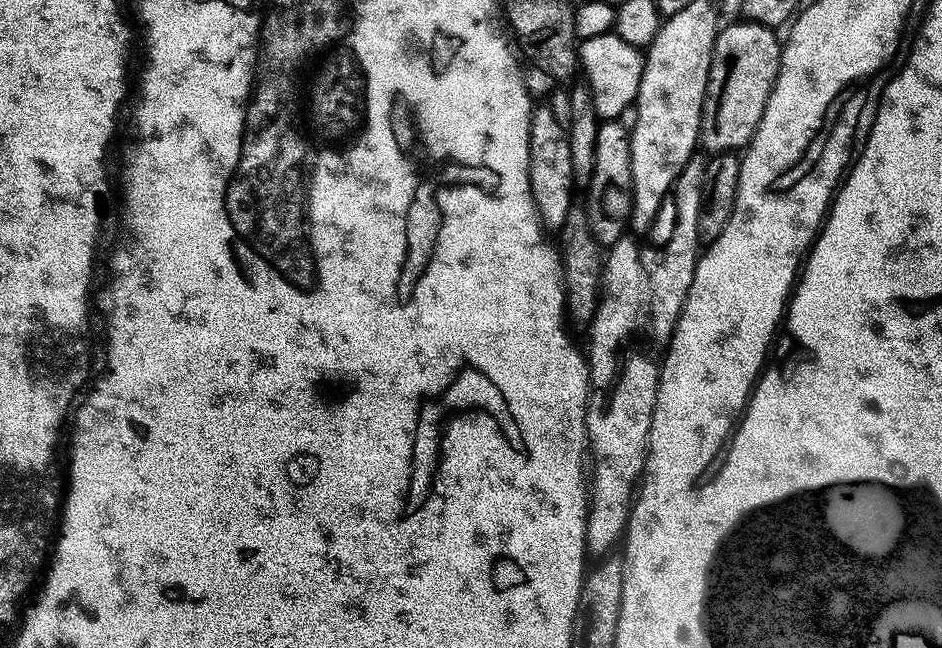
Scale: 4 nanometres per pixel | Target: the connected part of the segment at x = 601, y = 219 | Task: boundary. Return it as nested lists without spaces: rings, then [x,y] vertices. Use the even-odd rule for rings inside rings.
[[[603,121],[595,138],[594,170],[587,185],[588,200],[585,208],[590,218],[590,228],[601,247],[612,247],[625,235],[632,215],[632,141],[631,131],[620,121]]]

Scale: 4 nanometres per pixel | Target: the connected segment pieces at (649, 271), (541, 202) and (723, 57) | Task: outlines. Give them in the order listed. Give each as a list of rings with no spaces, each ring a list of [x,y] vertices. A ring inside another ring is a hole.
[[[699,158],[686,162],[670,193],[670,204],[676,207],[676,221],[672,224],[672,233],[669,234],[668,241],[661,248],[645,247],[640,254],[646,281],[646,312],[650,317],[650,328],[652,324],[652,336],[660,346],[667,345],[672,338],[680,311],[686,302],[686,294],[690,290],[690,282],[694,282],[696,261],[702,255],[698,218],[706,195],[704,165],[705,161]]]
[[[550,106],[537,107],[532,113],[532,129],[530,130],[530,170],[528,177],[532,179],[532,193],[536,209],[546,221],[547,227],[558,230],[564,224],[568,211],[572,209],[574,197],[572,188],[572,163],[570,162],[570,142],[565,124],[558,122],[554,110]]]
[[[741,19],[740,24],[728,24],[719,29],[716,33],[716,45],[712,51],[712,65],[710,66],[710,74],[708,75],[708,89],[704,95],[704,109],[700,115],[700,138],[699,143],[704,144],[709,148],[709,153],[712,154],[736,154],[741,150],[747,149],[748,143],[752,140],[752,135],[758,130],[758,126],[762,122],[762,114],[766,110],[766,102],[772,93],[774,82],[780,73],[780,50],[782,47],[782,40],[773,29],[767,28],[764,24],[755,24],[752,20]]]

